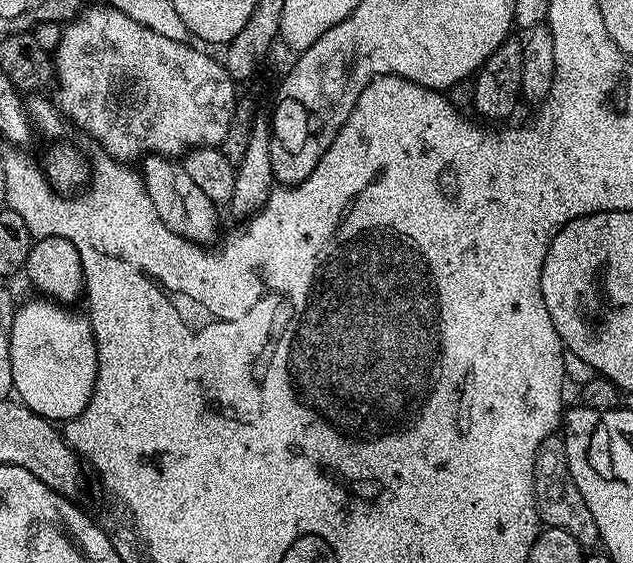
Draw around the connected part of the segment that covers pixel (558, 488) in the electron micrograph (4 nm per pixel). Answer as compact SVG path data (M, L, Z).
M555 435L544 439L544 443L536 451L534 505L538 508L538 516L543 526L563 529L583 547L590 547L593 541L599 540L598 528L592 519L592 511L588 511L584 503L584 495L580 495L580 487L576 487L576 479L572 479L572 471L568 467L566 458L566 447L561 436Z

